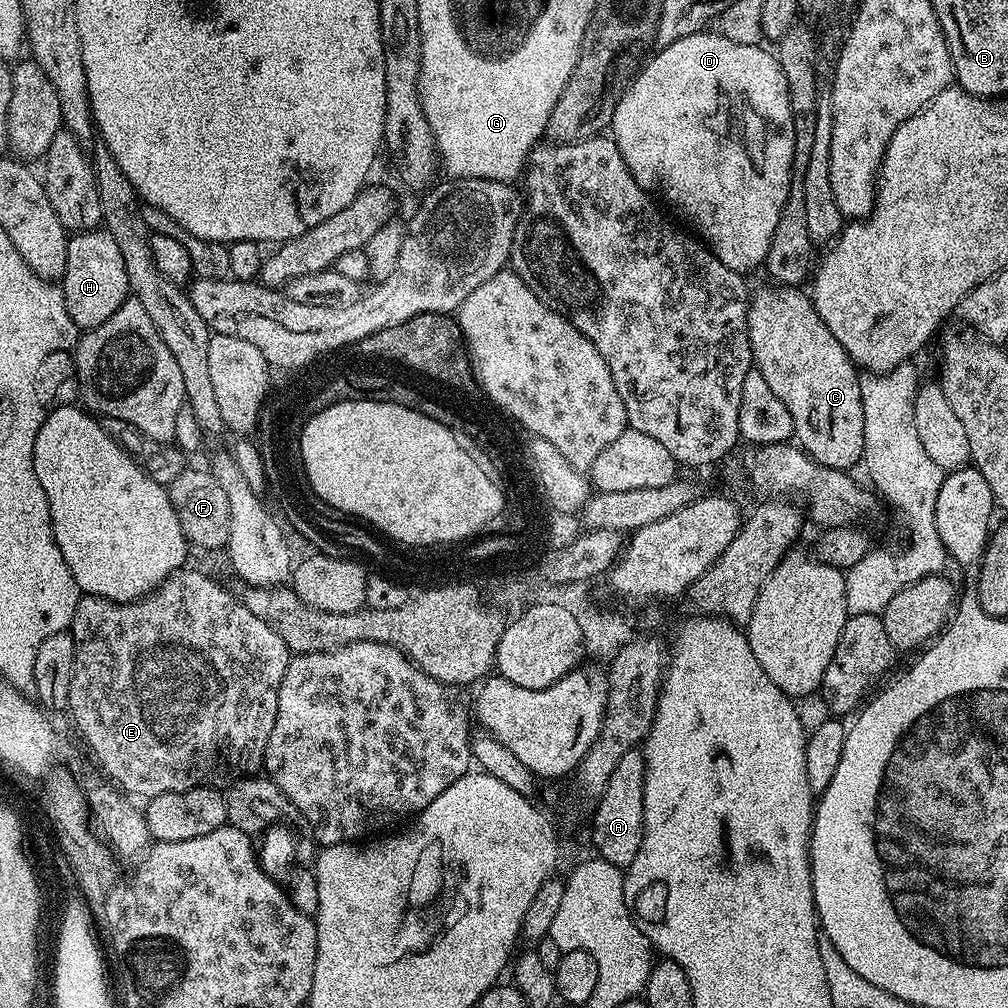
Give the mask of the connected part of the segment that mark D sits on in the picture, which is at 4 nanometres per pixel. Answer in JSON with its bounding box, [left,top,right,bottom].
[610,30,794,274]

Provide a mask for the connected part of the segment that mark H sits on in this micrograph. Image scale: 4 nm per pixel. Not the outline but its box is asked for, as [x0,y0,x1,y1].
[62,230,129,330]

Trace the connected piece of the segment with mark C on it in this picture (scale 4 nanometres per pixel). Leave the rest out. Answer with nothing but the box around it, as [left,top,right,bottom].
[748,286,864,470]

